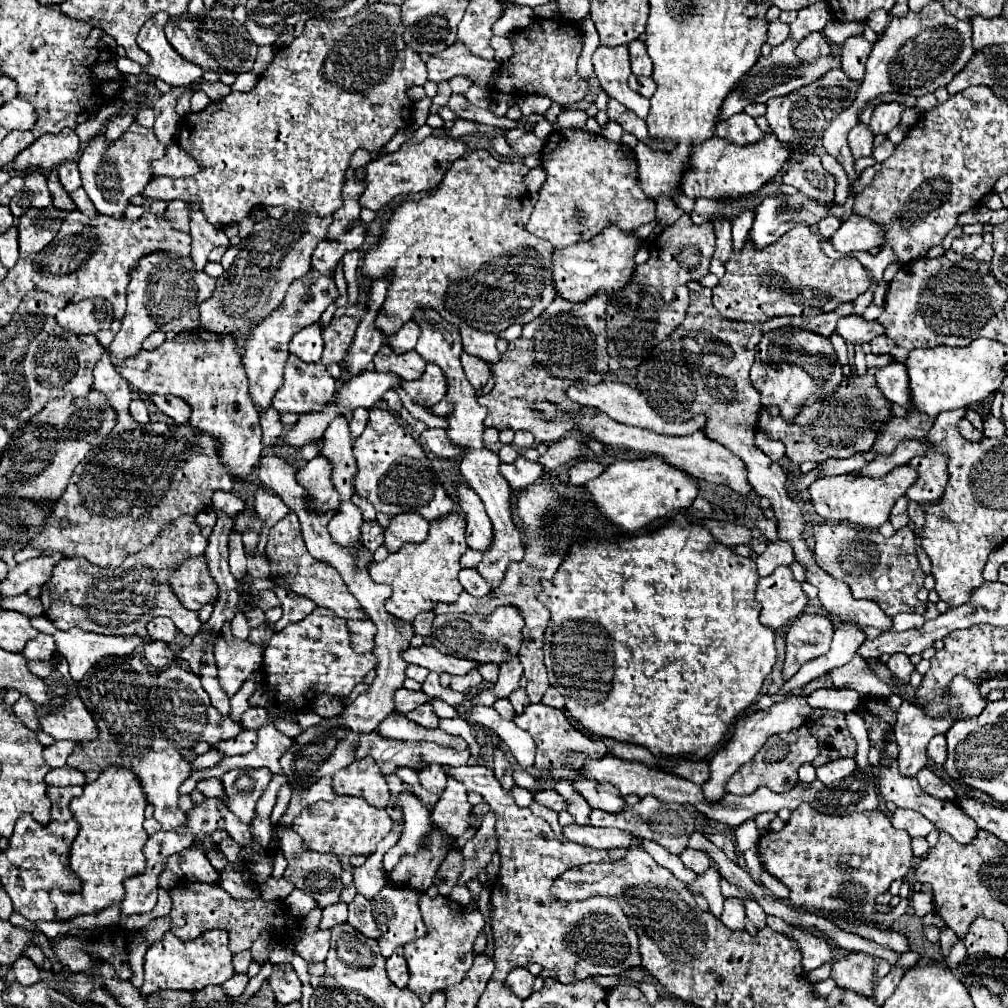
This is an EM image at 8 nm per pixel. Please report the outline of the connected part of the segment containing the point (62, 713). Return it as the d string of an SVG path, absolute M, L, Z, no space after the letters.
M69 696L67 708L57 708L57 712L47 714L41 720L41 728L55 740L85 742L99 738L97 724L79 696Z

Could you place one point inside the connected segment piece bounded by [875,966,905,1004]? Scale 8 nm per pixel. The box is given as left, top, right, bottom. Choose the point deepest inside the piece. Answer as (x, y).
(886, 987)

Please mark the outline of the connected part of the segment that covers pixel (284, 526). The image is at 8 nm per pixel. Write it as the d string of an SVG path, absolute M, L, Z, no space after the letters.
M289 512L283 520L279 520L275 524L275 528L269 530L269 540L265 546L265 554L269 558L269 566L271 566L271 580L285 588L291 590L299 596L305 596L309 600L313 600L317 606L327 608L331 612L335 612L341 618L363 618L363 610L359 608L359 602L355 600L355 596L347 590L347 586L341 580L341 574L327 562L313 558L303 542L303 534L301 534L301 524L295 512Z

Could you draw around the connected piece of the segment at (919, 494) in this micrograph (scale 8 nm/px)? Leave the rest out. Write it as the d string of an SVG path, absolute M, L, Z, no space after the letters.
M915 456L909 466L917 470L915 484L907 490L907 498L913 502L931 502L943 494L943 488L947 484L947 460L943 456Z

